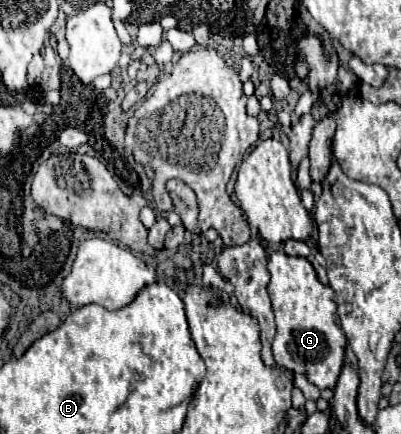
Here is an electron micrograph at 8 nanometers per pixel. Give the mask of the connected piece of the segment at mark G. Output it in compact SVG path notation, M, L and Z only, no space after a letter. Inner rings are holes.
M273 252L269 256L269 294L275 312L277 334L273 356L277 366L303 374L317 388L335 388L345 358L345 332L341 328L335 304L335 292L317 280L315 268L307 258Z

